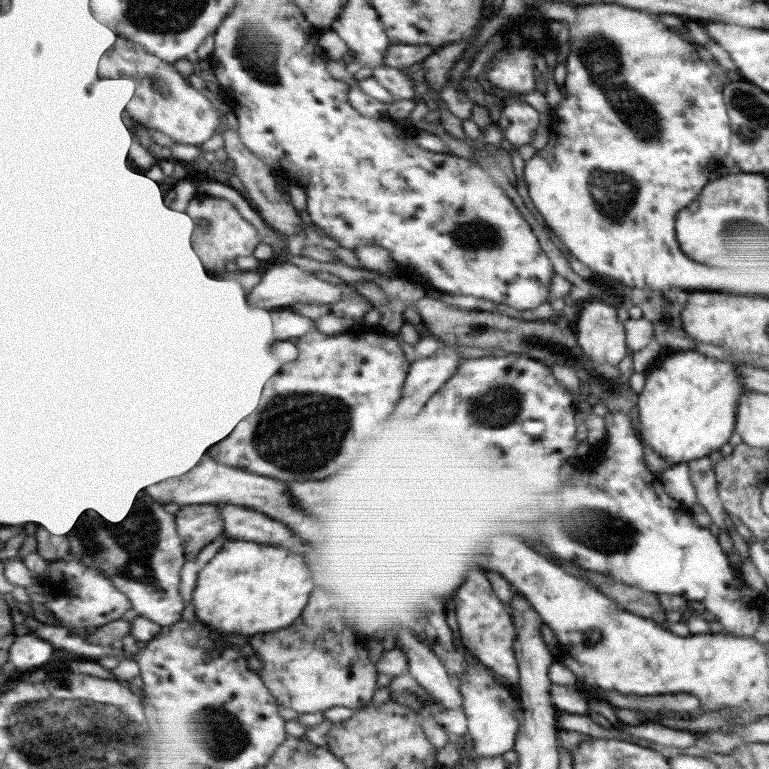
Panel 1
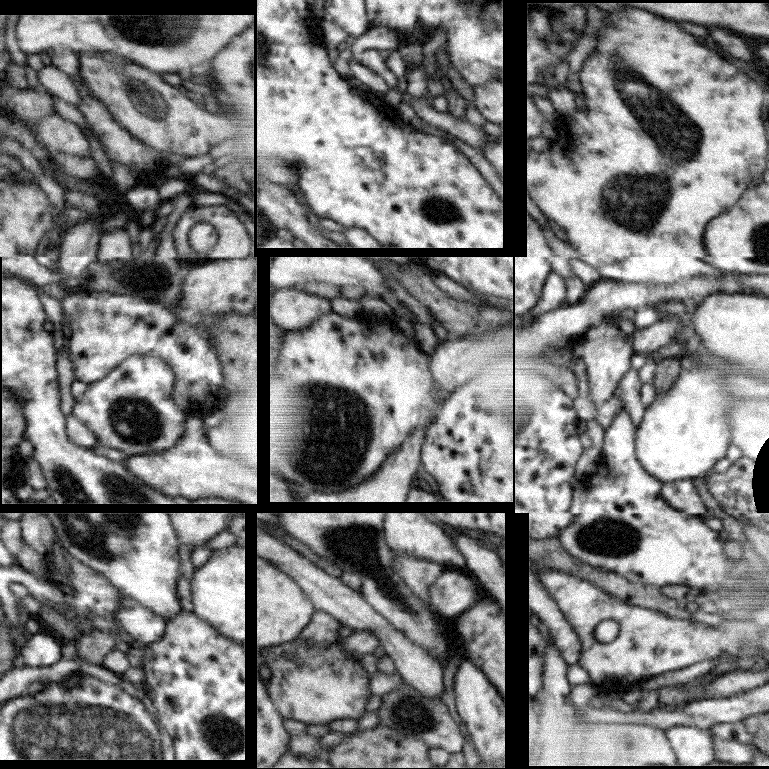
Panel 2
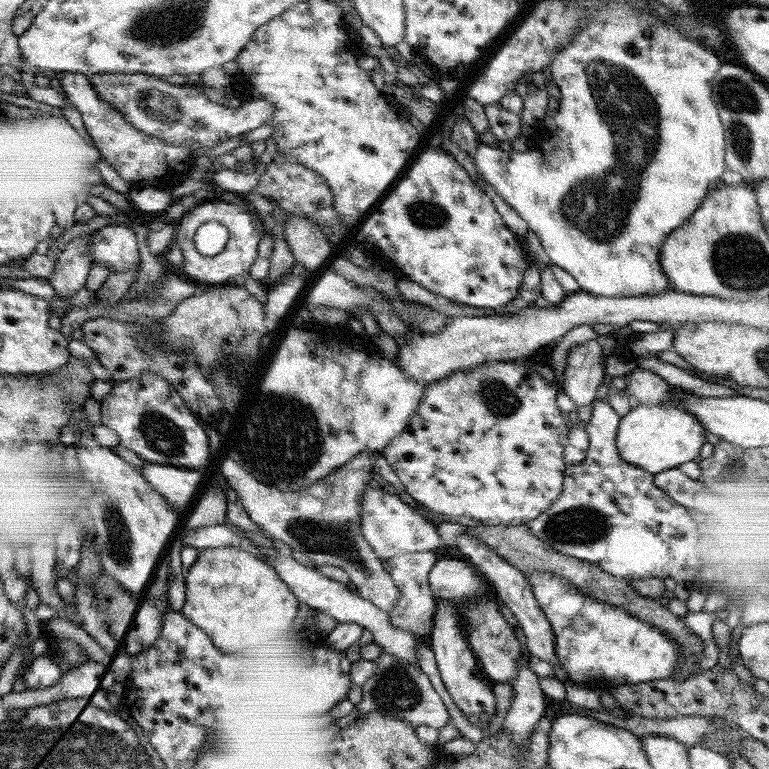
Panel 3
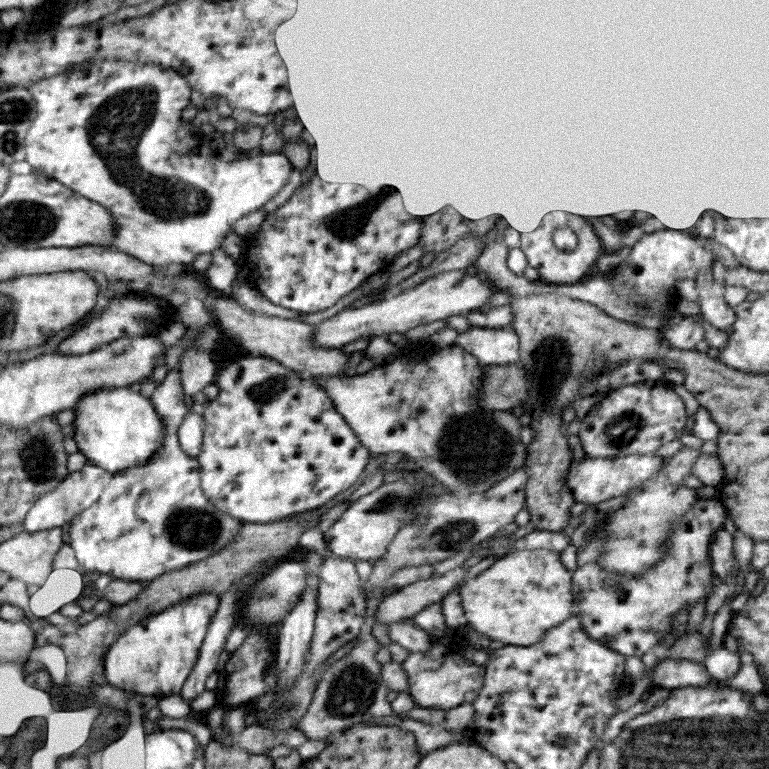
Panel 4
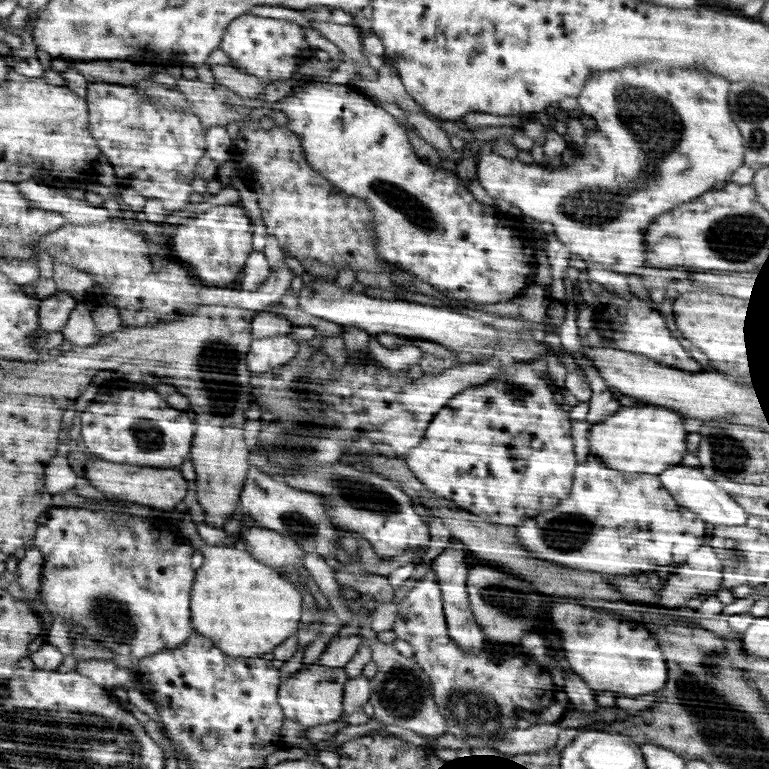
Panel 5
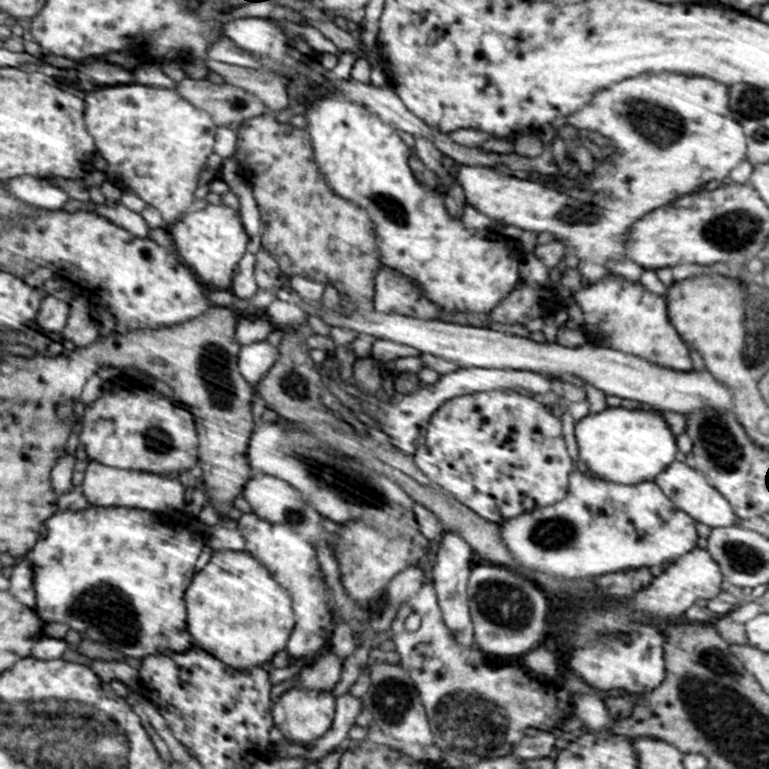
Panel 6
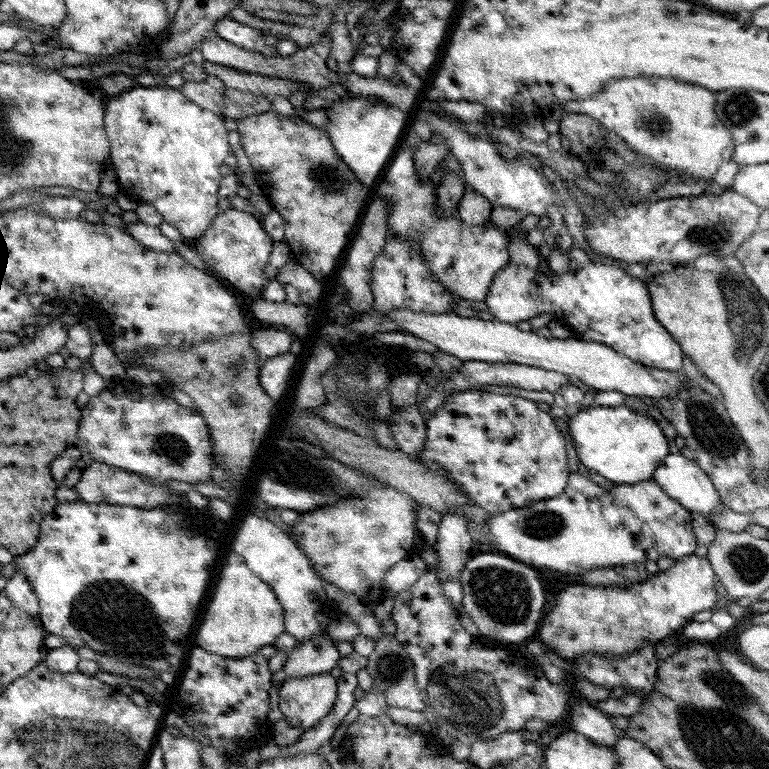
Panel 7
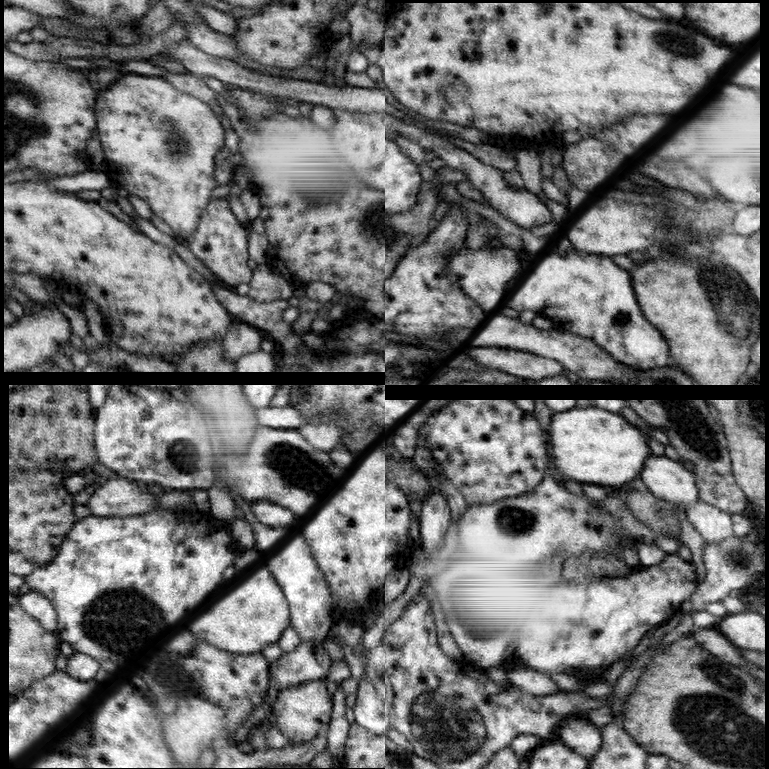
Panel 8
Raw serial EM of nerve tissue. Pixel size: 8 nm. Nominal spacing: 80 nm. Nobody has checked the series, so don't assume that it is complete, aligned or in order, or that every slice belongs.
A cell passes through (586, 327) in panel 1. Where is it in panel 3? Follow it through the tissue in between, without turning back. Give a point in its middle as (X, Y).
(585, 369)

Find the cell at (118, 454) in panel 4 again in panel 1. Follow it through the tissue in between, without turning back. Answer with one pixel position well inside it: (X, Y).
(689, 402)

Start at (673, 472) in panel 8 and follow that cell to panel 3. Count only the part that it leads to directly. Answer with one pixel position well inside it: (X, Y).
(691, 493)

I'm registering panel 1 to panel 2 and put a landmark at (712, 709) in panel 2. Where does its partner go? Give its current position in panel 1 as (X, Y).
(710, 740)

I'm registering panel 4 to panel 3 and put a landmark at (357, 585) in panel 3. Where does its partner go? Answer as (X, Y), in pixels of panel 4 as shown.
(394, 584)

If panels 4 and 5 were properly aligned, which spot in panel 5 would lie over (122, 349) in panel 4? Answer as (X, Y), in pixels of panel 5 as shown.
(650, 367)

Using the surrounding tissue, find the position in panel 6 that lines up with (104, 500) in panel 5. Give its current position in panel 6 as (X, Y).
(108, 506)

